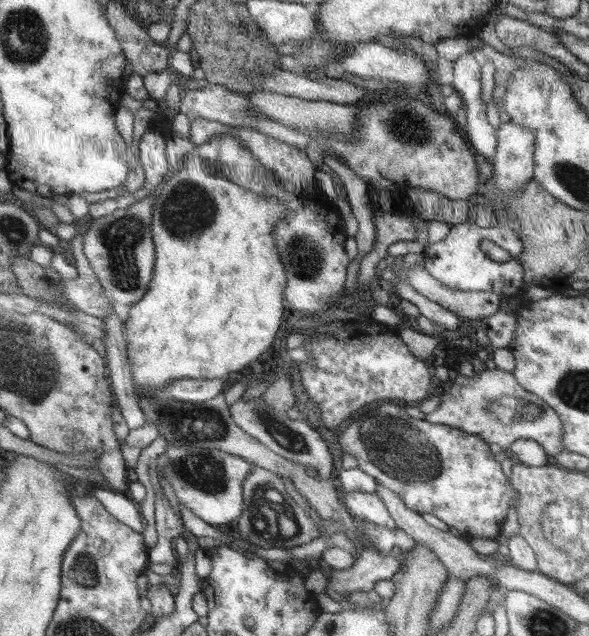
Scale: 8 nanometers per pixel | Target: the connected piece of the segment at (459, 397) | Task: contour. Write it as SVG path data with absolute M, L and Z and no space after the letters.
M486 369L466 377L456 371L452 373L441 397L440 406L434 412L426 414L425 419L431 423L442 423L458 427L468 434L478 435L486 442L497 443L503 453L518 439L534 440L544 448L552 459L556 454L566 452L562 445L565 433L561 415L545 399L531 393L518 382L517 375L509 370Z

